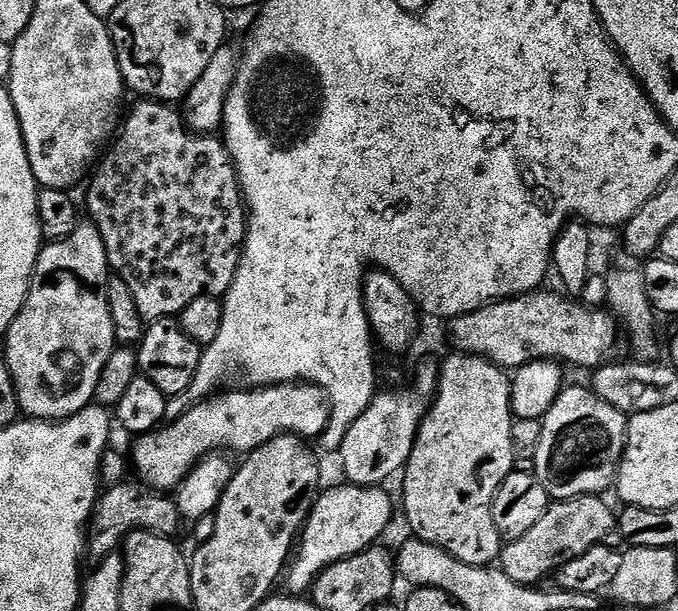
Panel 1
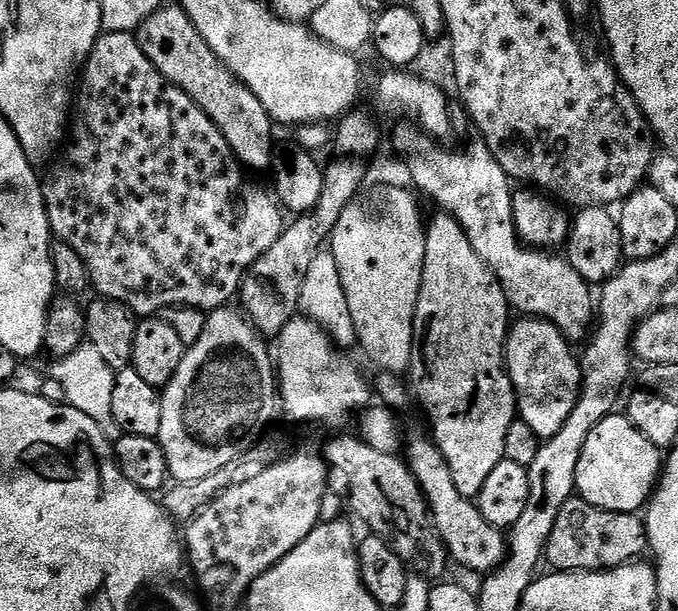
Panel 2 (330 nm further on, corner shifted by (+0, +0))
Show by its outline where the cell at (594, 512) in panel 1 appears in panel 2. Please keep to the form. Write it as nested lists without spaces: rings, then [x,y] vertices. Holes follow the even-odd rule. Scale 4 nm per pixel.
[[[573,498],[562,506],[550,533],[547,563],[558,572],[606,572],[641,559],[649,551],[643,519],[635,512],[611,512]]]

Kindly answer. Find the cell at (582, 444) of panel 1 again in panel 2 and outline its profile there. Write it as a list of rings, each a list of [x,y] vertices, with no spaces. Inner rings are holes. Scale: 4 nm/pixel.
[[[520,318],[508,329],[506,363],[516,391],[518,416],[540,442],[554,438],[566,426],[566,418],[578,402],[580,360],[572,348],[564,333],[543,318]]]

